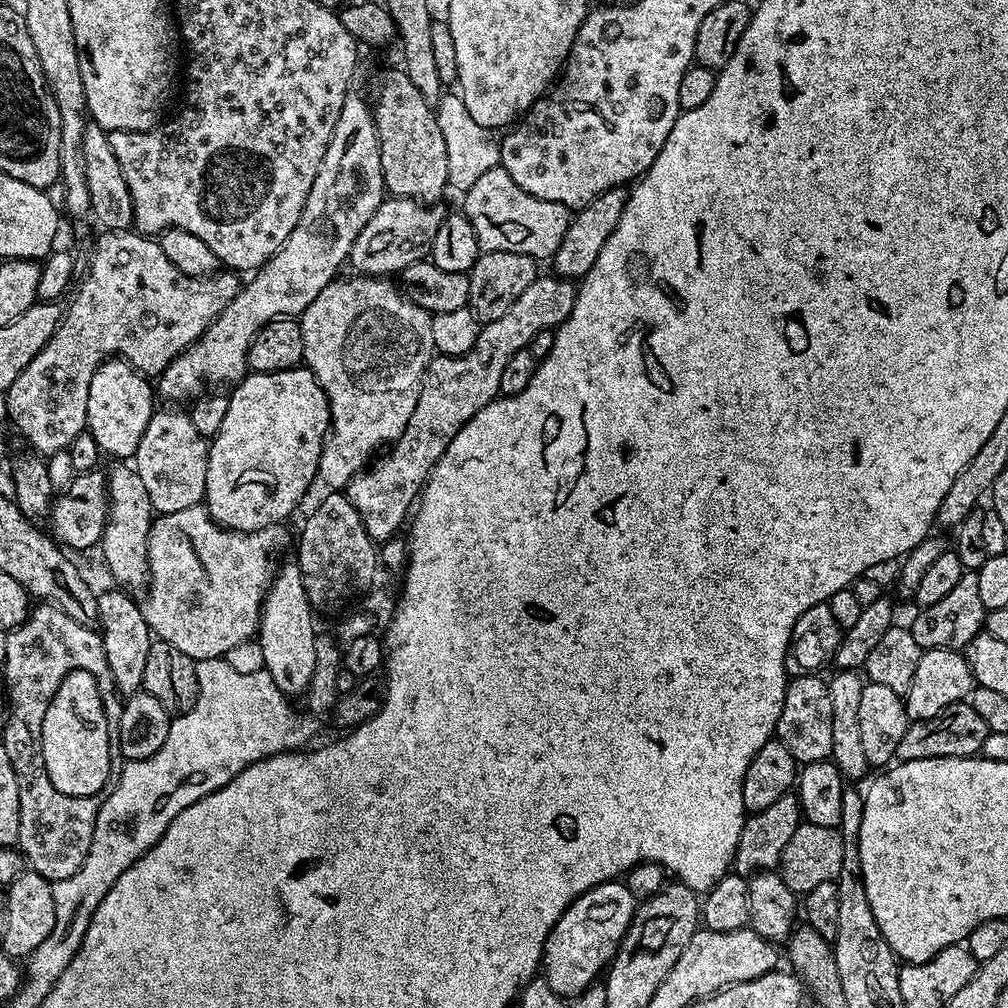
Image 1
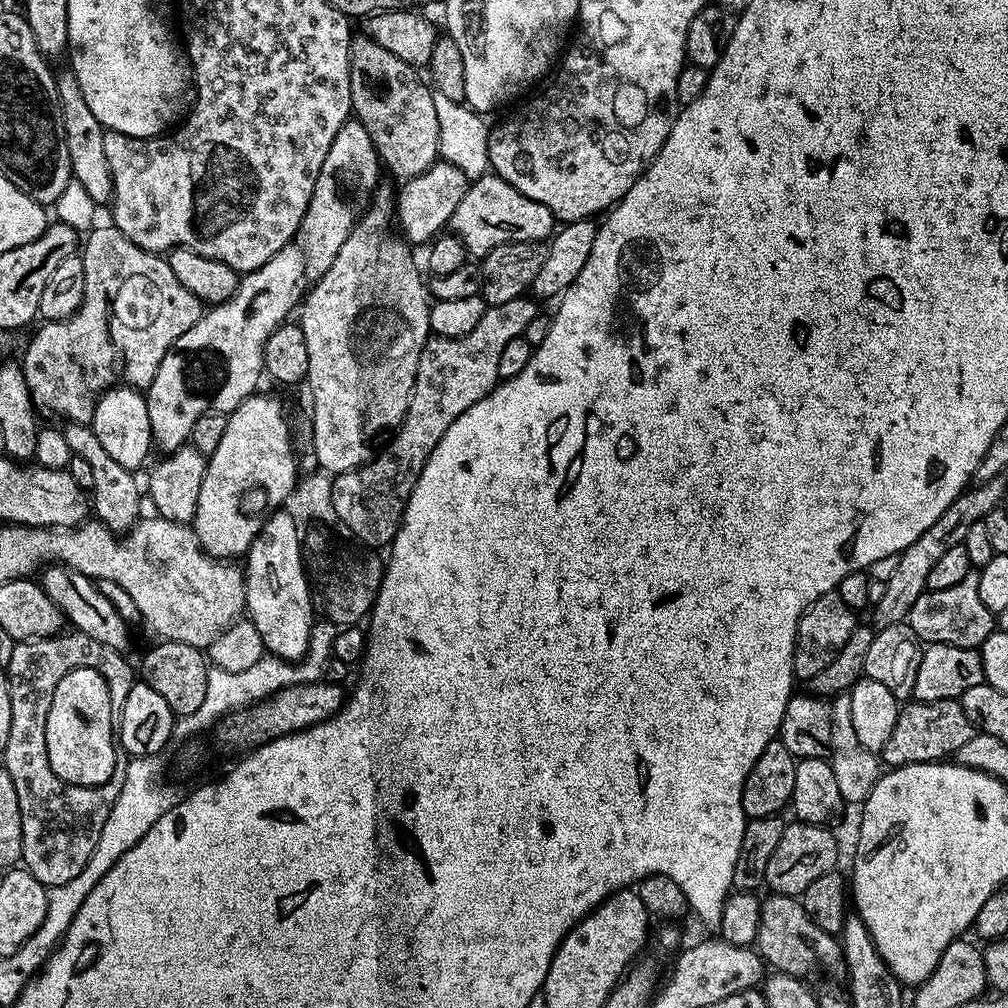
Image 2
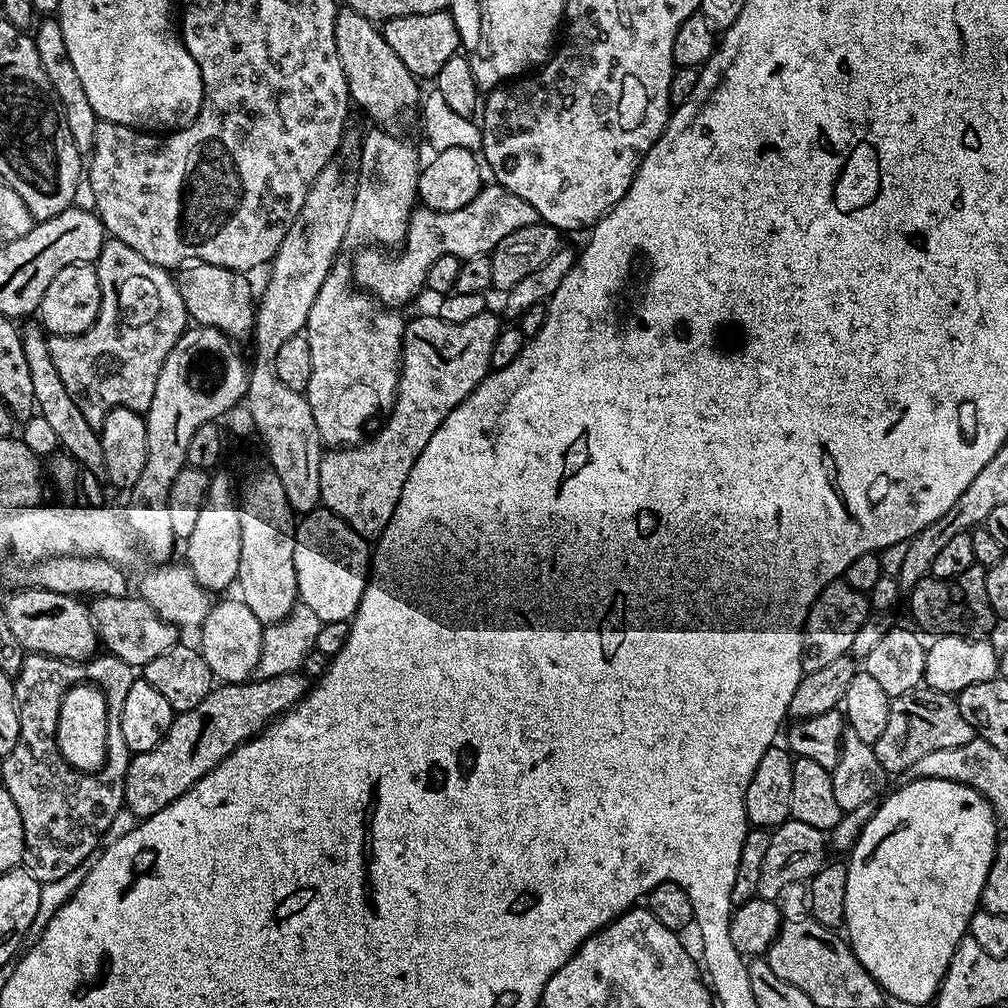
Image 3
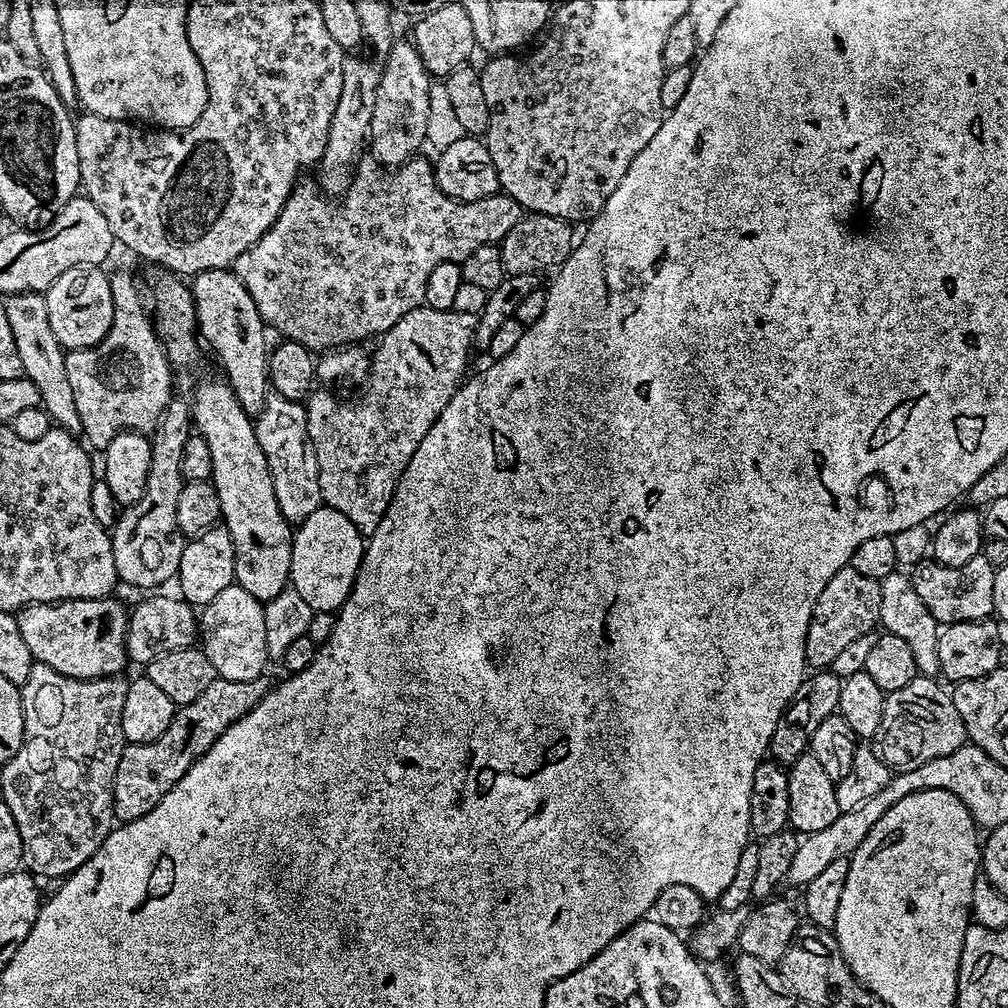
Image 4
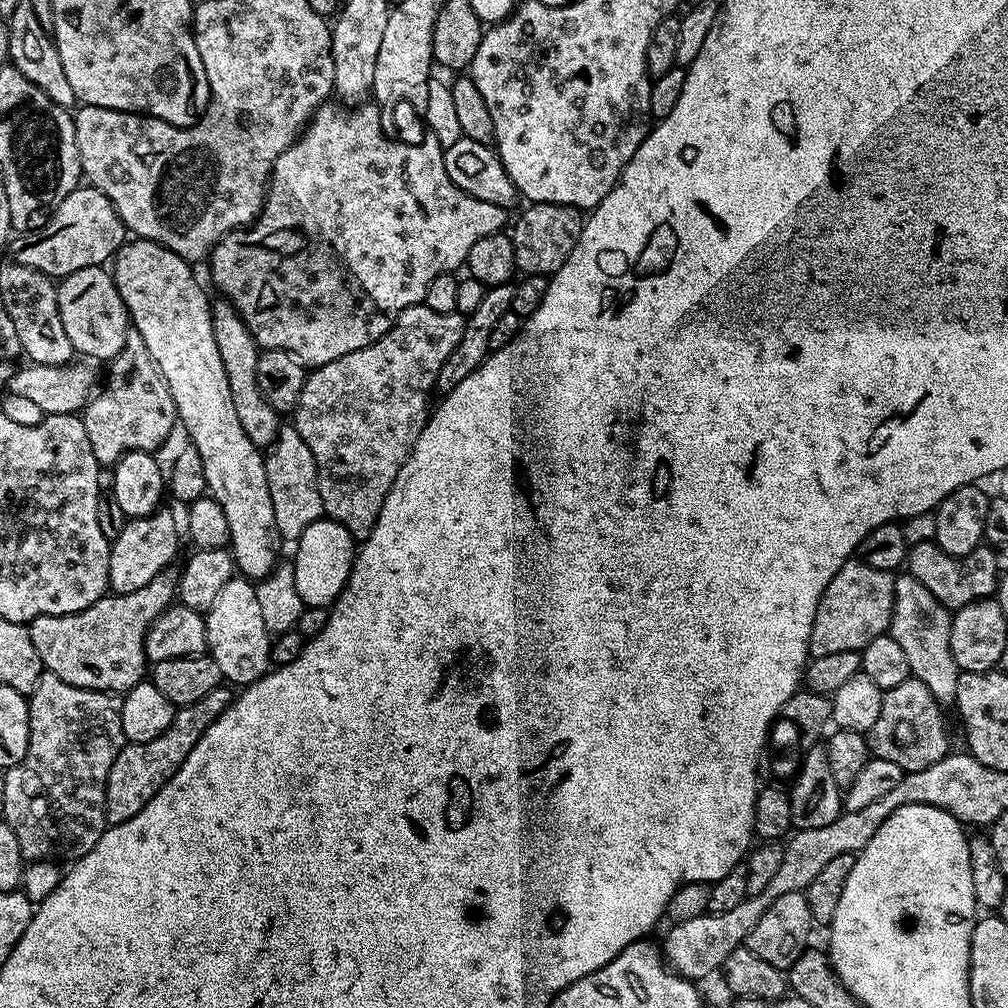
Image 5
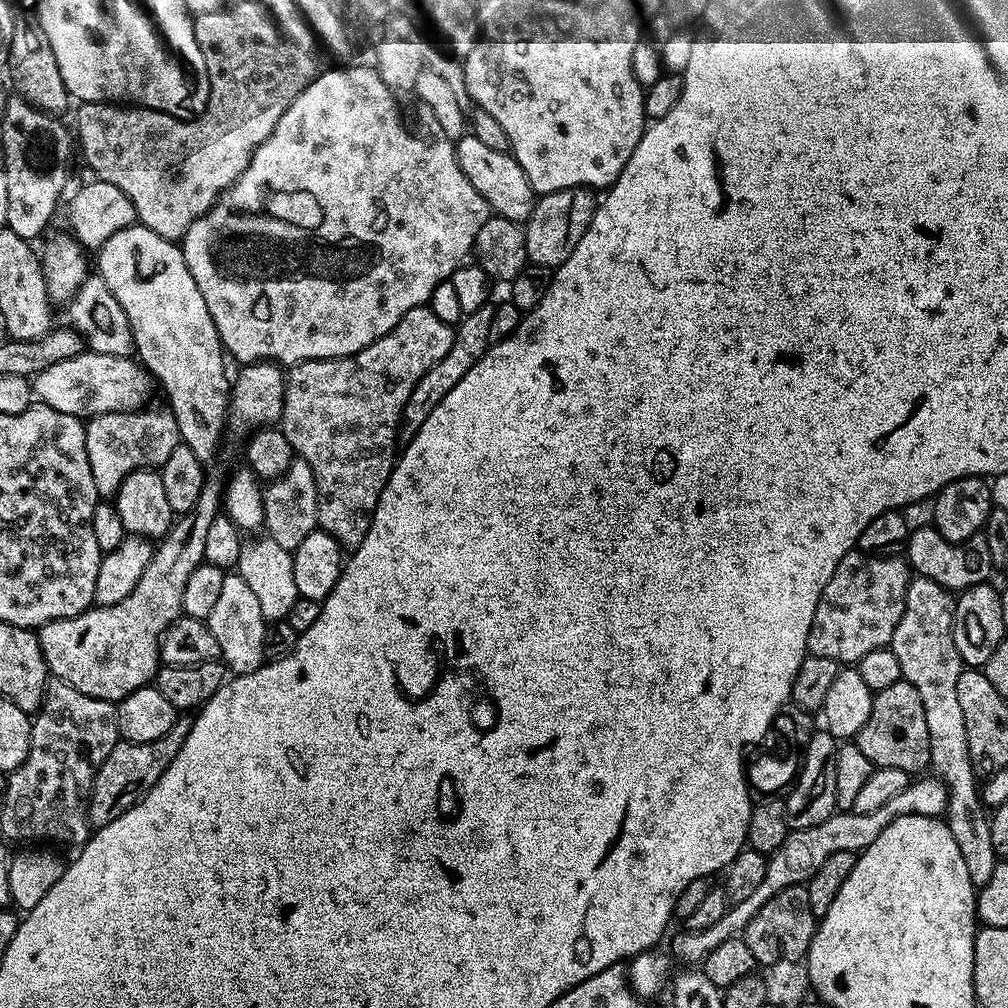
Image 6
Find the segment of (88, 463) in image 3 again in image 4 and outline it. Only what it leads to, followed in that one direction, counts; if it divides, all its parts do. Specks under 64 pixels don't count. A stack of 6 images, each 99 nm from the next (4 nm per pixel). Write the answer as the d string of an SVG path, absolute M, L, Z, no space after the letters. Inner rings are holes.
M36 291L13 292L3 301L6 310L6 322L10 322L10 330L14 334L14 346L18 346L18 358L22 358L24 367L23 375L38 386L40 403L48 413L53 425L65 428L73 434L80 432L80 419L78 418L78 406L74 406L74 390L70 390L70 378L66 378L66 366L64 357L66 349L60 345L58 338L54 338L54 330L50 327L50 318L46 314L46 302L43 295Z

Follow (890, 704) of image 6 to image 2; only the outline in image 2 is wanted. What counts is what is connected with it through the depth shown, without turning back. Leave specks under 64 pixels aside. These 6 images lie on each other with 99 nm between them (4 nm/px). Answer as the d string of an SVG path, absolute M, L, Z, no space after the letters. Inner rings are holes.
M943 700L942 702L930 702L922 704L919 702L908 702L903 705L898 714L898 722L894 722L894 734L886 741L882 753L885 765L892 768L901 768L903 764L930 764L943 761L945 758L955 757L958 750L962 750L965 742L970 742L974 729L970 718L965 714L959 700Z

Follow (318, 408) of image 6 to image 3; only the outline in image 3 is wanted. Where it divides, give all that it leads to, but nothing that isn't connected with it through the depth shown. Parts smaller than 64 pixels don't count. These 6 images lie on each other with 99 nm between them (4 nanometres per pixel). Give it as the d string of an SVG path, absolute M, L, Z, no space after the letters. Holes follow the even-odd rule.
M485 310L478 318L470 318L470 322L446 322L439 314L432 316L416 316L409 319L404 326L404 350L400 354L400 381L396 383L396 400L387 413L388 421L377 436L369 435L359 444L332 448L325 451L320 458L320 504L338 518L349 524L360 536L379 538L390 522L390 514L394 514L394 506L398 506L398 498L402 494L402 486L406 486L406 478L418 462L418 454L426 450L426 442L442 426L442 422L488 377L492 368L490 350L494 350L494 342L498 338L502 321Z

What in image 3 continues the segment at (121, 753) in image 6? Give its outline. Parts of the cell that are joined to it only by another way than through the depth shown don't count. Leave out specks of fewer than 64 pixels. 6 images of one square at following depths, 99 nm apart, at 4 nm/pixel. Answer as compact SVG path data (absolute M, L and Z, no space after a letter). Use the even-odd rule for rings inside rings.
M300 670L295 672L287 672L286 674L274 674L270 678L252 678L243 684L226 684L221 683L219 686L213 687L210 694L206 694L206 698L202 698L202 702L198 702L198 706L194 706L194 710L186 710L185 712L175 713L172 717L172 725L170 730L166 730L164 737L158 742L158 746L154 746L150 750L145 752L137 752L128 761L128 769L124 775L124 803L123 807L134 813L137 818L143 818L146 816L156 816L158 810L162 810L170 802L179 800L182 794L186 794L190 790L190 786L194 786L197 782L203 778L203 776L211 776L214 766L218 766L218 762L222 762L233 752L240 744L247 744L251 741L252 737L260 735L264 731L264 728L272 723L273 720L283 717L285 712L288 712L294 705L299 702L310 687L310 680Z

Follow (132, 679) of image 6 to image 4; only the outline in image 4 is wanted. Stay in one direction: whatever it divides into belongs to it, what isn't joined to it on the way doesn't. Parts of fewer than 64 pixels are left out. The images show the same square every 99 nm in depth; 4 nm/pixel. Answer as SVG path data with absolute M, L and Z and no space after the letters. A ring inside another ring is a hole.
M116 598L102 600L63 600L57 604L27 604L21 608L16 621L22 630L22 639L30 646L33 661L45 664L58 674L66 674L79 680L97 680L103 676L118 676L129 663L126 650L126 630L128 629L129 609L123 608Z

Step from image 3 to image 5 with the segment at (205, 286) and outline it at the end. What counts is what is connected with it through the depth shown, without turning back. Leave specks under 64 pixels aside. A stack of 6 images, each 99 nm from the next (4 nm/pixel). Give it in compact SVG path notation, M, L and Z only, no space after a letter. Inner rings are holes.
M223 298L217 301L212 304L212 330L218 354L222 357L222 370L226 370L226 382L230 382L230 402L234 402L234 411L238 414L242 430L246 430L246 438L250 438L256 448L267 450L280 433L282 416L274 410L274 406L270 406L268 397L258 386L256 367L261 349L248 333L244 321L237 316L235 308Z

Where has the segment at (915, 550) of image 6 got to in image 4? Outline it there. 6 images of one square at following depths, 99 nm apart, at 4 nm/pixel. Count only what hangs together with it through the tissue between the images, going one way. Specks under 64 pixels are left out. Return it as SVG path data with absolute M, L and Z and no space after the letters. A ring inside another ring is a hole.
M981 554L963 566L942 566L937 560L925 558L910 568L912 585L926 610L934 614L937 625L987 620L994 613L994 574L996 569Z

